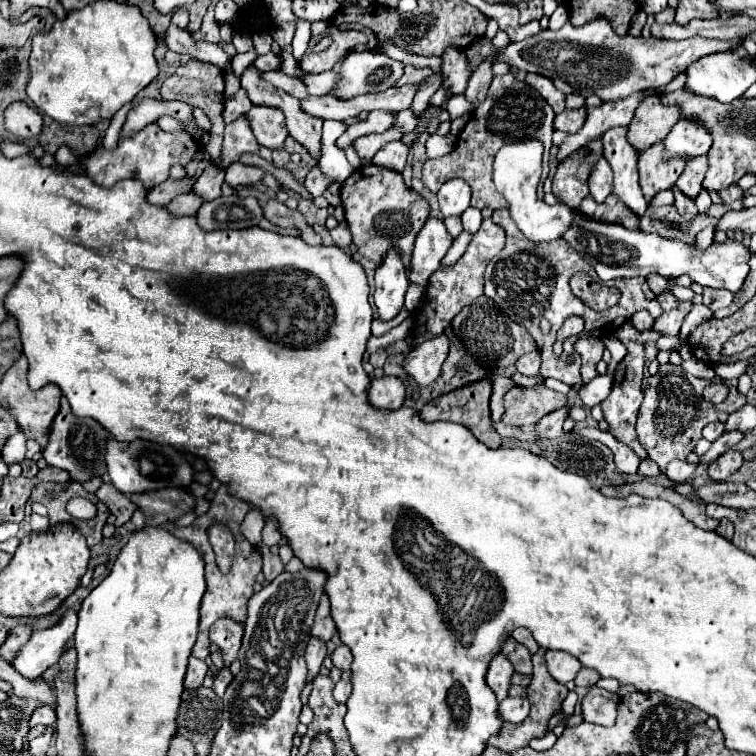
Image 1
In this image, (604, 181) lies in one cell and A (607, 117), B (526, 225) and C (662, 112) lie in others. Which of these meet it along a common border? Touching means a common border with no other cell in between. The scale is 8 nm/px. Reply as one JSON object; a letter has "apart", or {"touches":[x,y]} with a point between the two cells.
{"A":"apart","B":"apart","C":"apart"}

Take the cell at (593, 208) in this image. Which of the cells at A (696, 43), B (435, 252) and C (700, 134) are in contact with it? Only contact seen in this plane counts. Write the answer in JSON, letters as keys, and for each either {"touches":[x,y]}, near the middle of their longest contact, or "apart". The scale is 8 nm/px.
{"A":"apart","B":"apart","C":"apart"}

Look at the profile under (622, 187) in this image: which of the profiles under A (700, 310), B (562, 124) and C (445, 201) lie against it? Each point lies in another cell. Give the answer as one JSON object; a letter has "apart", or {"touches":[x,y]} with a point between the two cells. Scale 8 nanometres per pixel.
{"A":"apart","B":"apart","C":"apart"}

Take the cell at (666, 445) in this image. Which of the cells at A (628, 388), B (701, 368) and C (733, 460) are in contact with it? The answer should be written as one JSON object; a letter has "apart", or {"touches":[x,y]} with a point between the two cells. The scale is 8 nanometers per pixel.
{"A":{"touches":[635,428]},"B":{"touches":[687,372]},"C":"apart"}

